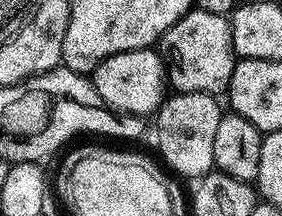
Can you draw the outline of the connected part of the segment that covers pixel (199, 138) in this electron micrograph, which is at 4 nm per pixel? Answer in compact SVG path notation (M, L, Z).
M174 92L155 114L157 120L157 149L161 157L181 177L200 179L214 172L215 130L223 115L223 105L211 93Z

